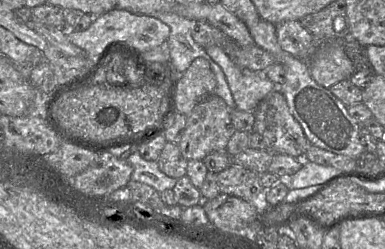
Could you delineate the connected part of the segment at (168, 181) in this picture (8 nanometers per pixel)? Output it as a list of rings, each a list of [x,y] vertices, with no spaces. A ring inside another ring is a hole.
[[[138,151],[132,153],[126,160],[133,167],[131,180],[150,185],[160,193],[173,189],[176,185],[177,179],[164,174],[159,169],[157,161],[143,159]]]

